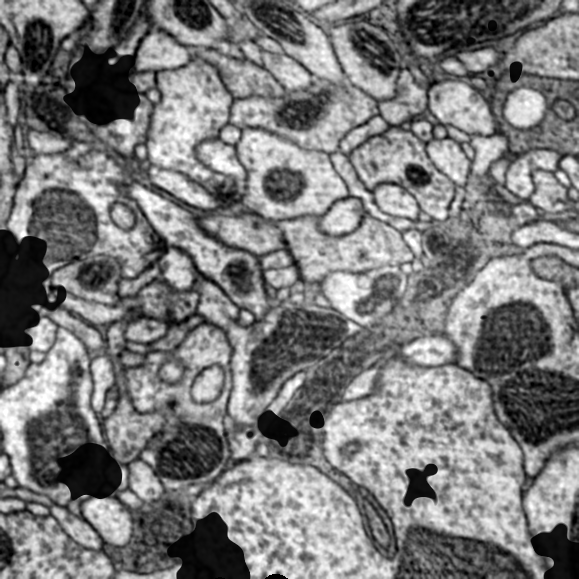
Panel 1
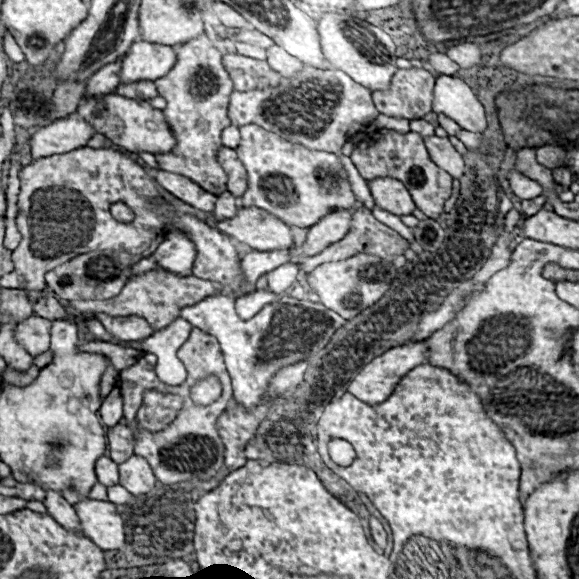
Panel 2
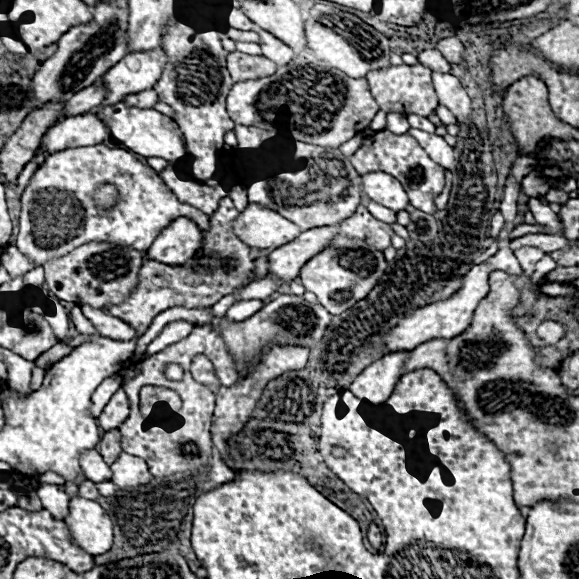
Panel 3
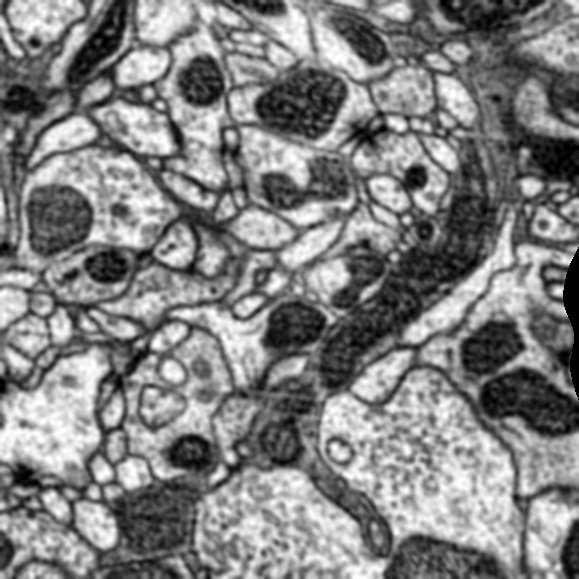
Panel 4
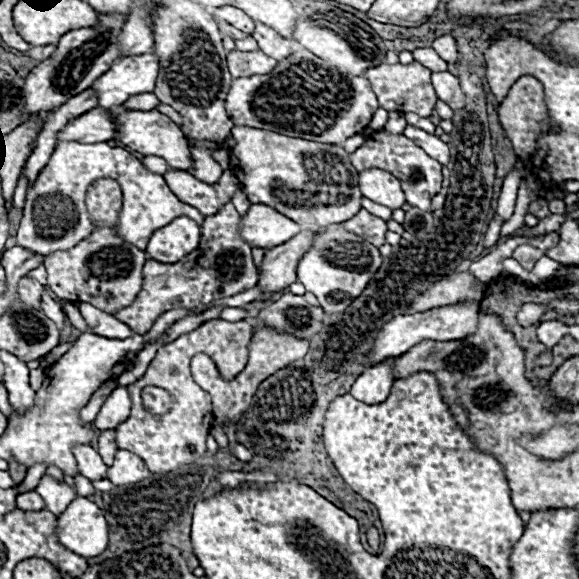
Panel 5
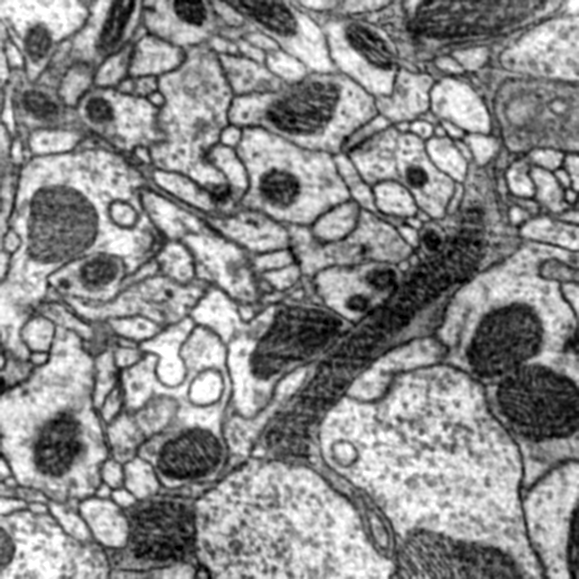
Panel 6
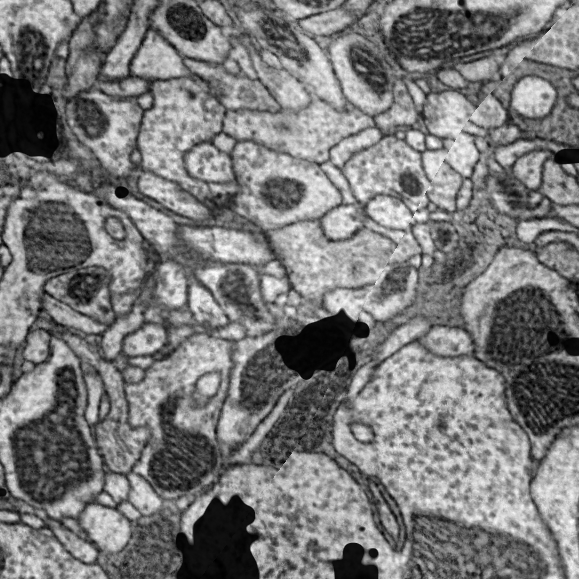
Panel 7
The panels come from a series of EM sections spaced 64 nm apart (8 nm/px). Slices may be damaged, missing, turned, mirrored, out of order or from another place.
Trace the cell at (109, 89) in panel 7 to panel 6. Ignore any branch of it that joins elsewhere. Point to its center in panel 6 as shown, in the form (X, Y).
(146, 86)

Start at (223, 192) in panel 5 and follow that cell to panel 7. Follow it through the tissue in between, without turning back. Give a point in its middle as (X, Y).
(154, 188)

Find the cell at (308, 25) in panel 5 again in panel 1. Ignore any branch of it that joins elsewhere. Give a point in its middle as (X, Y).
(381, 85)

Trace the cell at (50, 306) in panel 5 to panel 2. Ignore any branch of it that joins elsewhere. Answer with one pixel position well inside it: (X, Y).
(48, 433)

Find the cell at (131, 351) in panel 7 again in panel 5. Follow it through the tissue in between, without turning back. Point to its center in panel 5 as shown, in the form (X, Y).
(99, 323)

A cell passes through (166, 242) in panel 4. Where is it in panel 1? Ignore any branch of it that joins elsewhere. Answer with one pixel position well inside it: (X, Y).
(178, 270)

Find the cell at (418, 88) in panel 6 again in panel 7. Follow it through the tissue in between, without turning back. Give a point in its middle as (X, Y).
(404, 113)

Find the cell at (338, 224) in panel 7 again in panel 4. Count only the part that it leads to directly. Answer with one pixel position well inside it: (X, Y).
(313, 243)

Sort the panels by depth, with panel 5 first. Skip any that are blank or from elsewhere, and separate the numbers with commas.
5, 3, 4, 2, 6, 1, 7

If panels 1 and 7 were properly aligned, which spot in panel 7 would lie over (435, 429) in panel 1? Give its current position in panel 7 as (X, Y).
(442, 419)

